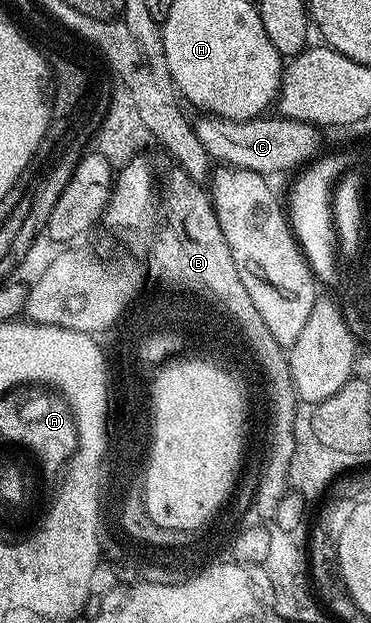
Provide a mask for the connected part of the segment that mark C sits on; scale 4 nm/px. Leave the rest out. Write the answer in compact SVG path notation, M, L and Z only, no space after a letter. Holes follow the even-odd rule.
M205 114L195 127L203 150L214 161L230 168L246 168L260 176L273 178L276 172L289 172L308 165L322 151L322 129L298 120L258 118L256 120L225 120L222 116ZM301 164L301 165L300 165Z

